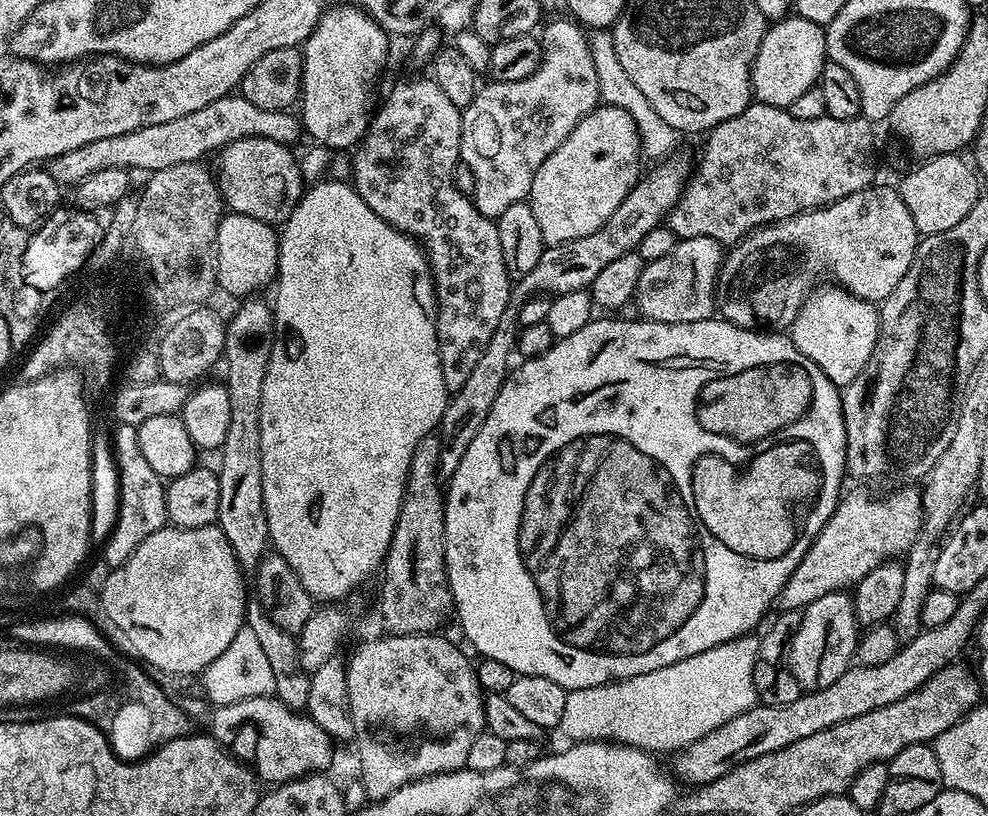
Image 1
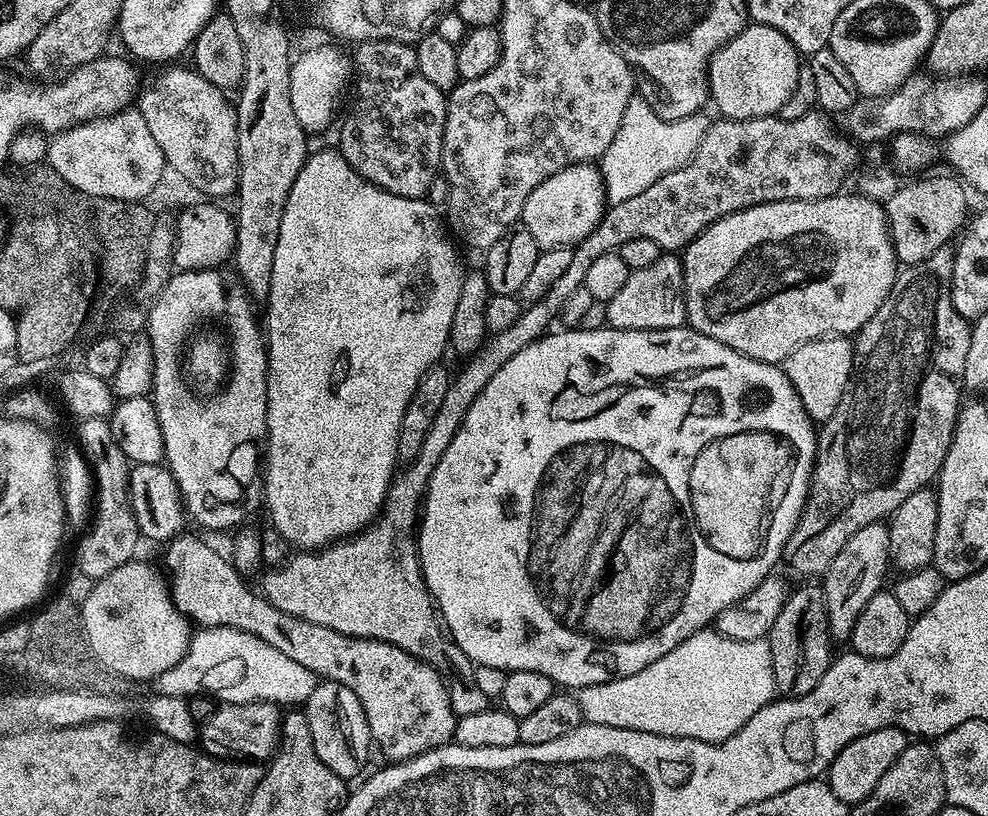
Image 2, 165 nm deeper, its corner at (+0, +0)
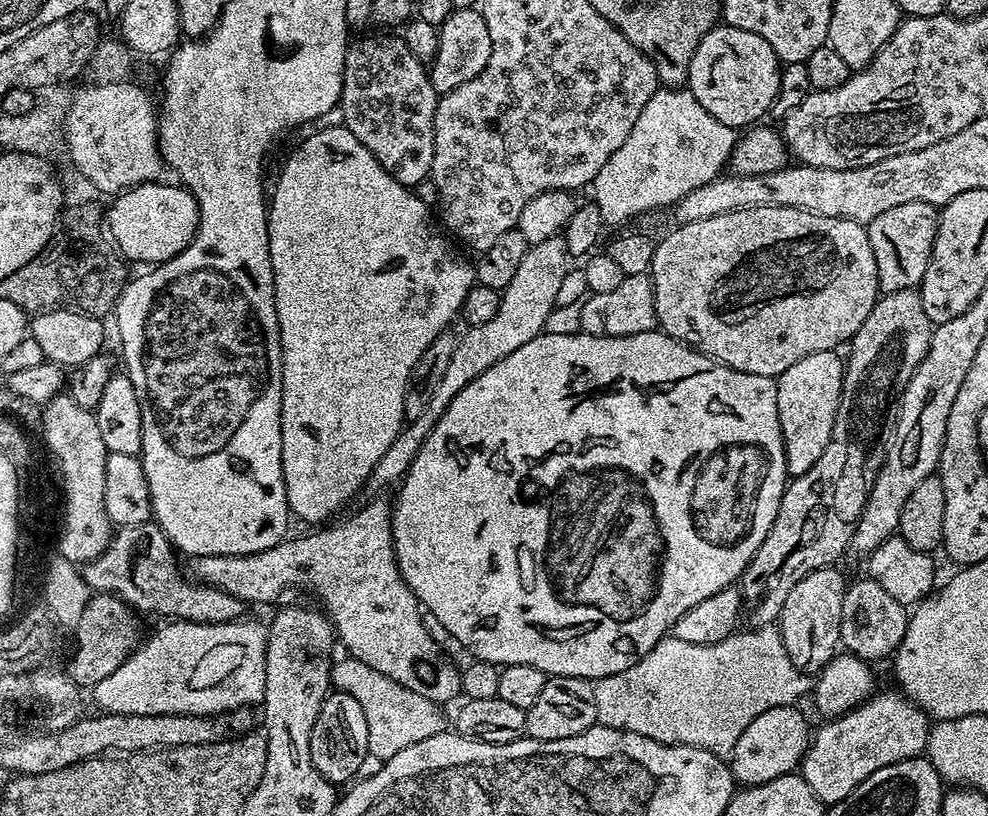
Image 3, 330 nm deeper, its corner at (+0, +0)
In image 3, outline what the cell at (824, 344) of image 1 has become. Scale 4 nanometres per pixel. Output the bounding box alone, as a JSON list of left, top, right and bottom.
[775,351,845,477]

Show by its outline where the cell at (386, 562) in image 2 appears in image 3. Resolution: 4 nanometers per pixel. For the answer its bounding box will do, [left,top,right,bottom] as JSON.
[189,498,461,706]

